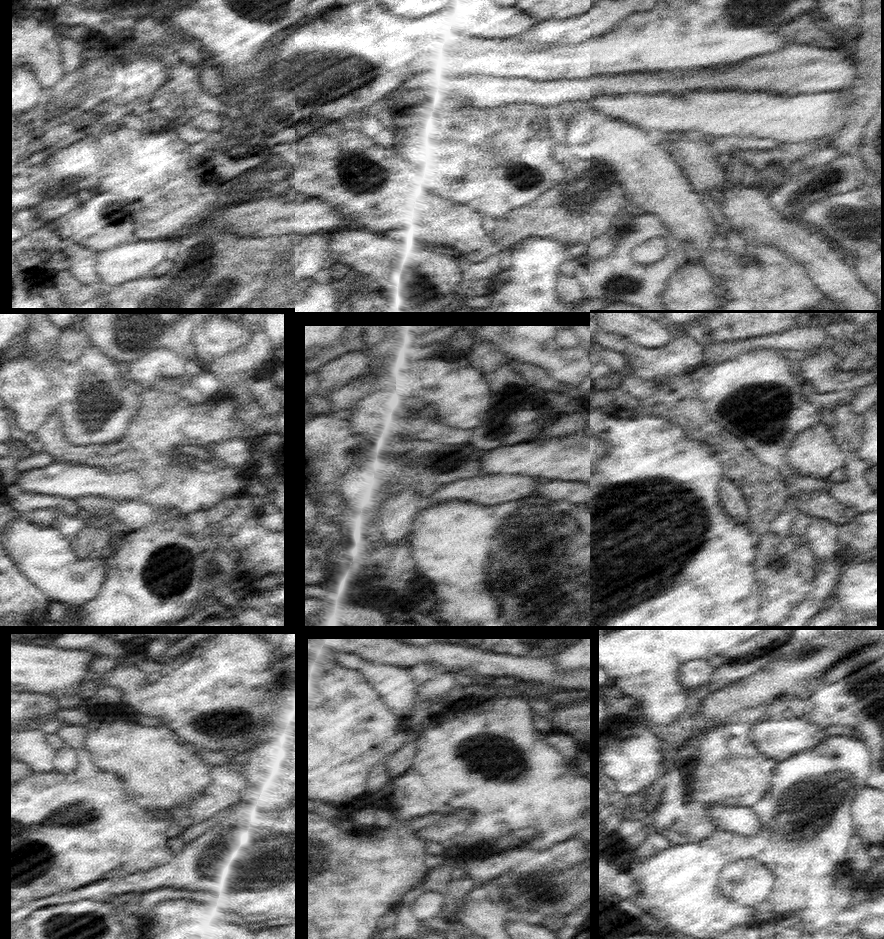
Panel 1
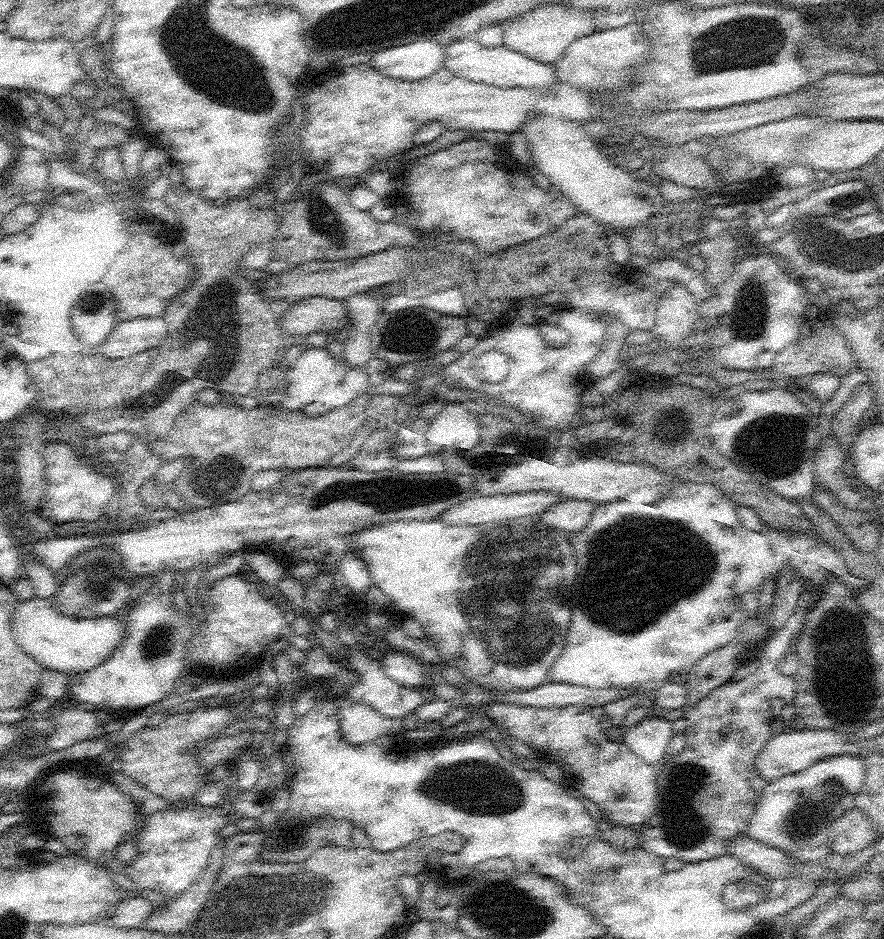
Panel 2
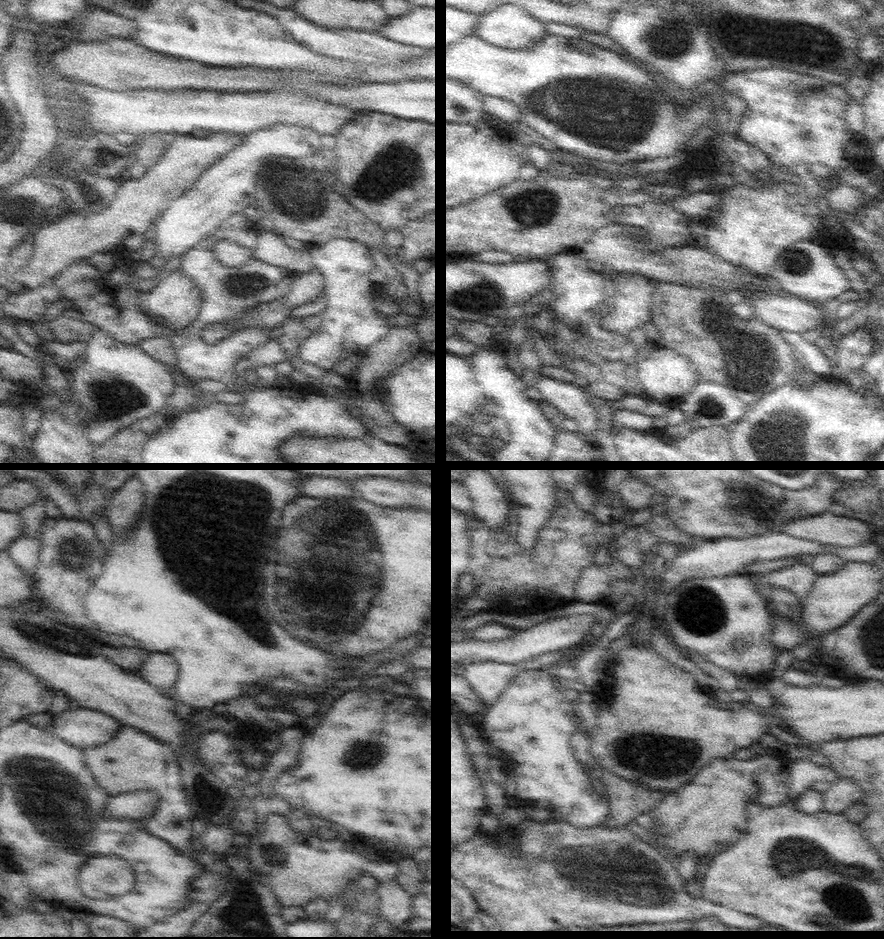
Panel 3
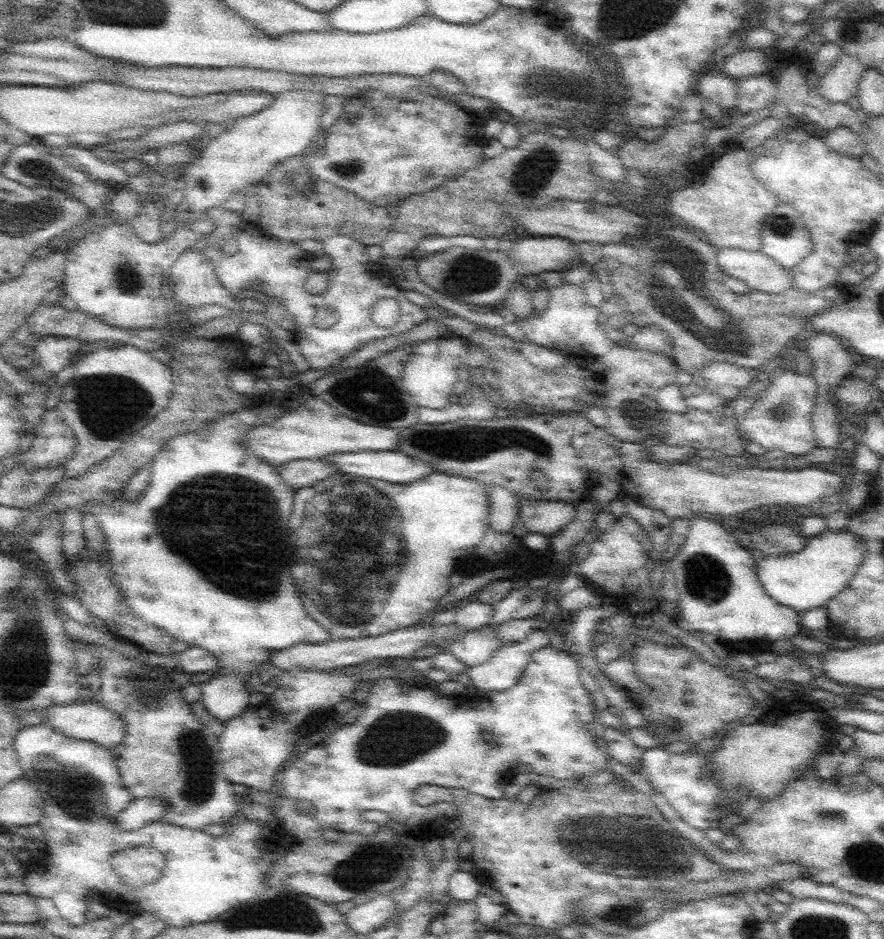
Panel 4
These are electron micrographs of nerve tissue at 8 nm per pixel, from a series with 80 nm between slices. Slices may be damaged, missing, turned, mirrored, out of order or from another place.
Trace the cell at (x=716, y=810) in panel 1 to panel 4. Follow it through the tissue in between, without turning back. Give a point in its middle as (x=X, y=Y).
(x=141, y=813)

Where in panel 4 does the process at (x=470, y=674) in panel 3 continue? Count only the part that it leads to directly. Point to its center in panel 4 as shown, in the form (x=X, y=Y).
(x=502, y=671)

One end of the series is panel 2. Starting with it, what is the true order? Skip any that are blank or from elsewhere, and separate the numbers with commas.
2, 4, 1, 3

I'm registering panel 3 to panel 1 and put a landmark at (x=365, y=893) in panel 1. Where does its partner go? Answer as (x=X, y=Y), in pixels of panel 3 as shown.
(x=504, y=893)

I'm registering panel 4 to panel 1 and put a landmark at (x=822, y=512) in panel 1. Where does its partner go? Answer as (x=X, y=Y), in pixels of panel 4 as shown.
(x=51, y=505)

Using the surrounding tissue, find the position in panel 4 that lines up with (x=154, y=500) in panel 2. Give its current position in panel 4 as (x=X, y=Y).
(x=703, y=437)

